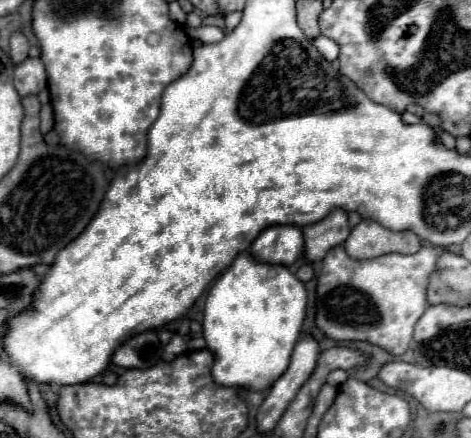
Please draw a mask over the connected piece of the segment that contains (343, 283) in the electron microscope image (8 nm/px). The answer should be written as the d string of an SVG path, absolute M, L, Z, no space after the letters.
M337 245L323 259L317 277L315 325L333 341L367 341L391 355L403 355L413 341L415 321L427 309L427 285L445 247L423 245L413 255L387 253L367 261L347 257Z

